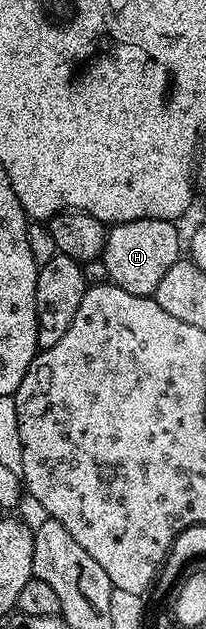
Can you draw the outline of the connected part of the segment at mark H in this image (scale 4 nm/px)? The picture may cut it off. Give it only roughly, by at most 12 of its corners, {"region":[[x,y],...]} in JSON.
{"region":[[163,219],[112,226],[103,254],[110,282],[152,297],[182,260]]}

